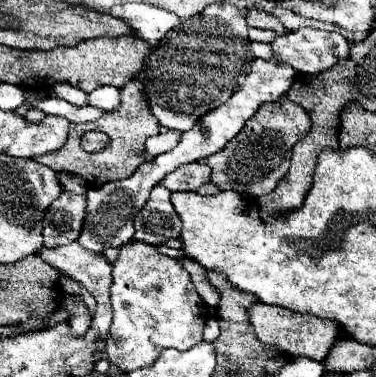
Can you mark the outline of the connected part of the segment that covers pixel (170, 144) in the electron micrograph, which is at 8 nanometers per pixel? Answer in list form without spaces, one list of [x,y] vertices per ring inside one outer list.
[[[162,132],[162,134],[156,134],[152,138],[148,138],[146,142],[146,152],[150,156],[158,156],[158,154],[164,154],[168,150],[172,150],[180,140],[180,132]]]

